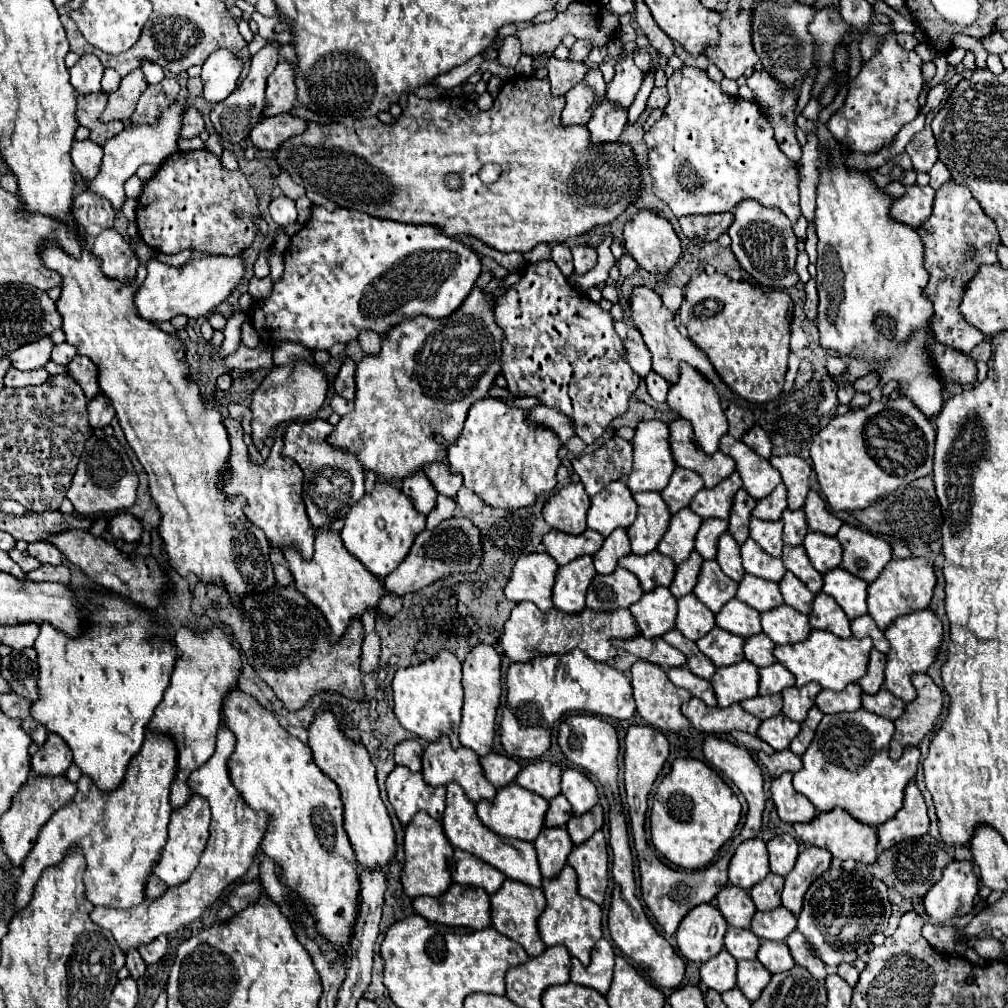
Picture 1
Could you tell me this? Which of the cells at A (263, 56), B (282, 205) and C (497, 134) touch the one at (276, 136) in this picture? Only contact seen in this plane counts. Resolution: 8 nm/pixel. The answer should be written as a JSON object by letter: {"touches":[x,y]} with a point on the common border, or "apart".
{"A":{"touches":[251,129]},"B":"apart","C":{"touches":[292,136]}}

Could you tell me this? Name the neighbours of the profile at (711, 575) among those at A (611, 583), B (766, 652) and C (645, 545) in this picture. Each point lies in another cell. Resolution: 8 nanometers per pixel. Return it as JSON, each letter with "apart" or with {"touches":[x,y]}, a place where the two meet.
{"A":"apart","B":"apart","C":"apart"}

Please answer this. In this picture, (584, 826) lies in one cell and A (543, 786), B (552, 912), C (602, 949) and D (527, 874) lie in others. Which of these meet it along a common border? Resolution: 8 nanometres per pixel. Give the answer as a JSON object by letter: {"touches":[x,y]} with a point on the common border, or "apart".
{"A":"apart","B":"apart","C":"apart","D":"apart"}

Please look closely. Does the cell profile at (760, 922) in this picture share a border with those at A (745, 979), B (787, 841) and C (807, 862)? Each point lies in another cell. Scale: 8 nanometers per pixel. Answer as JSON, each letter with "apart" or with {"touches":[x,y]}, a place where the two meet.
{"A":"apart","B":"apart","C":{"touches":[789,909]}}

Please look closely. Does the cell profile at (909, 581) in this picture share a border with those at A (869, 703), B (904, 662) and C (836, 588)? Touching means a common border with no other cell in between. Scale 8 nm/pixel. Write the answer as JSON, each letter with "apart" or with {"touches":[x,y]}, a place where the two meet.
{"A":"apart","B":{"touches":[906,614]},"C":{"touches":[866,598]}}

